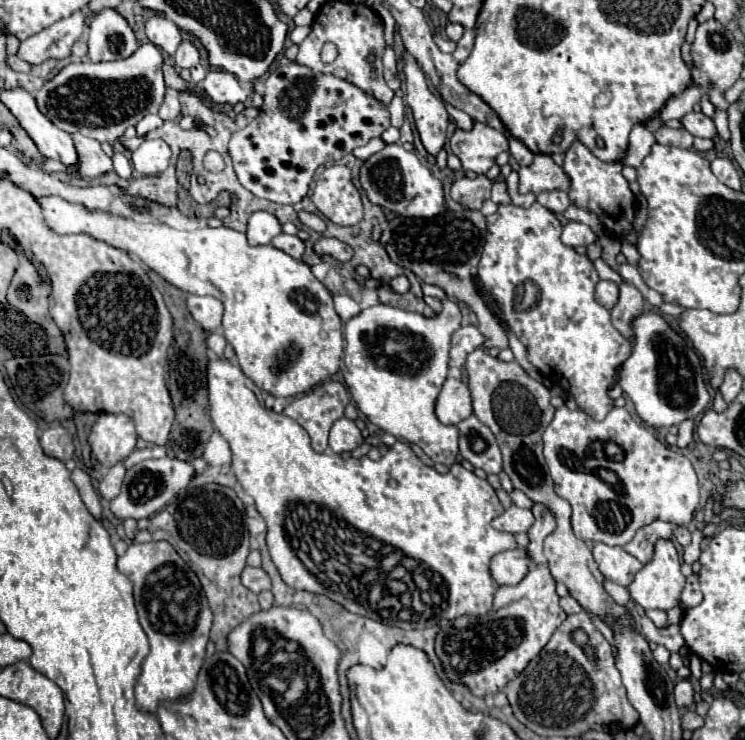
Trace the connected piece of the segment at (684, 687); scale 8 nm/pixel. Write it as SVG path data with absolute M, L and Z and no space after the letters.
M680 680L676 684L676 704L680 708L690 708L694 704L694 688L690 684L690 680Z

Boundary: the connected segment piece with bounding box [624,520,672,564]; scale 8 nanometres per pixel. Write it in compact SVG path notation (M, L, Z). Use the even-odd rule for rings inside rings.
M652 522L644 528L640 528L636 532L636 536L624 546L624 550L632 556L636 556L642 564L648 564L652 560L652 554L654 554L654 546L660 538L672 538L672 524L668 522Z

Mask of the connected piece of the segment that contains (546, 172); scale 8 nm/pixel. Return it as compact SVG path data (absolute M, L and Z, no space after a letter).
M536 154L534 164L520 170L520 192L538 194L540 190L568 190L568 176L544 154Z

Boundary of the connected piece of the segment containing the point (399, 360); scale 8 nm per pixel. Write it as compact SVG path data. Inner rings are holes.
M446 298L442 300L442 312L434 318L378 304L362 310L344 324L346 350L342 374L360 412L388 434L418 444L436 462L438 454L446 454L446 446L456 446L448 438L458 438L456 426L444 426L438 422L434 404L448 374L450 336L460 328L460 320L460 308ZM382 332L406 332L420 342L404 342L406 338L380 338Z

